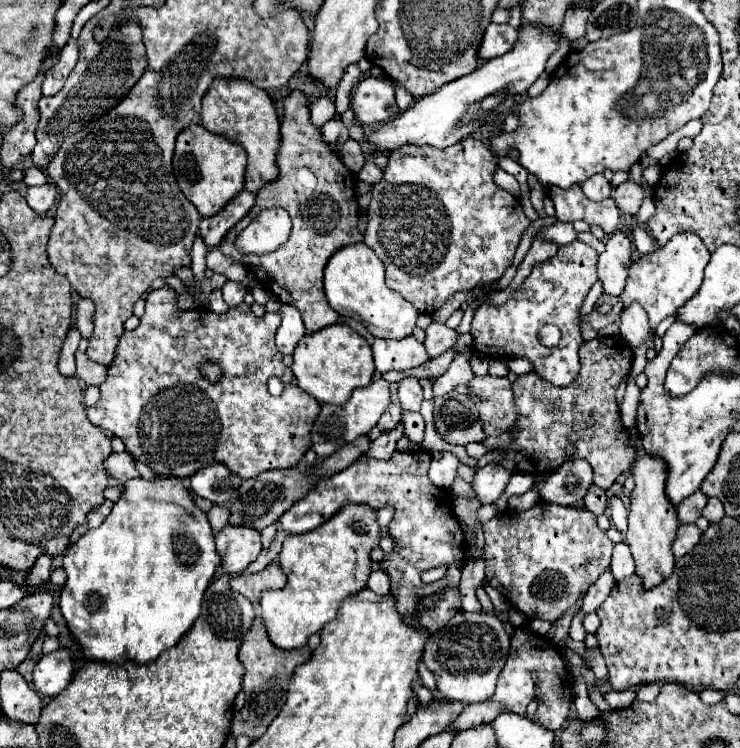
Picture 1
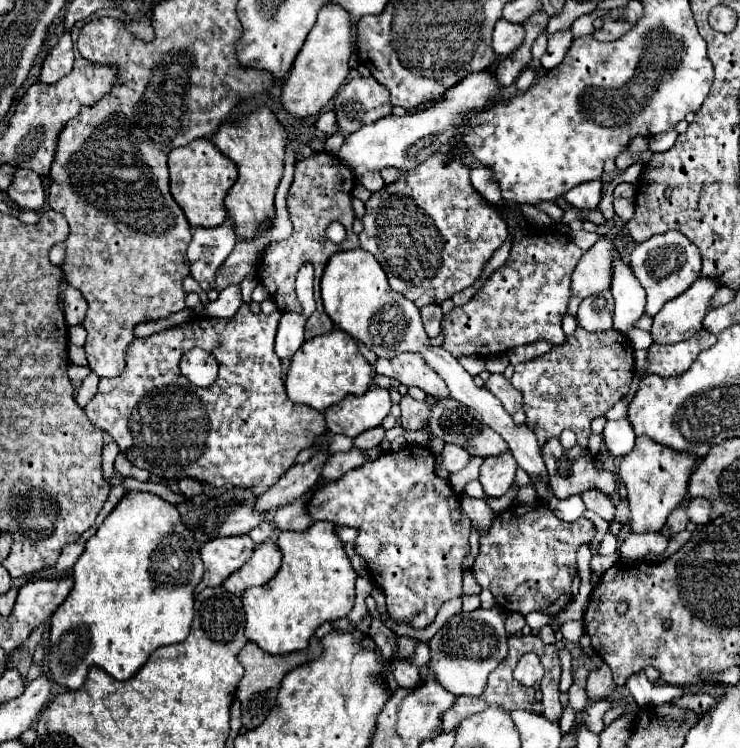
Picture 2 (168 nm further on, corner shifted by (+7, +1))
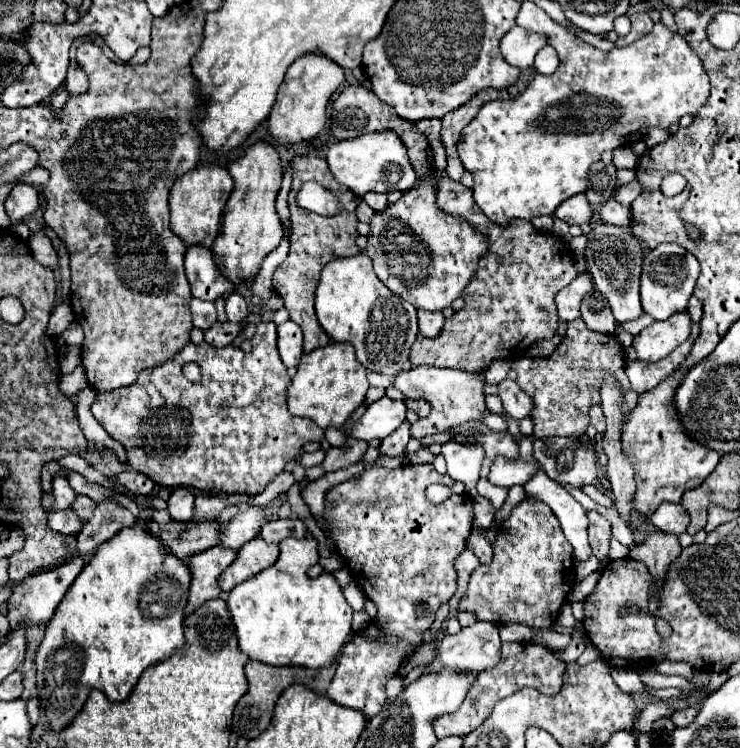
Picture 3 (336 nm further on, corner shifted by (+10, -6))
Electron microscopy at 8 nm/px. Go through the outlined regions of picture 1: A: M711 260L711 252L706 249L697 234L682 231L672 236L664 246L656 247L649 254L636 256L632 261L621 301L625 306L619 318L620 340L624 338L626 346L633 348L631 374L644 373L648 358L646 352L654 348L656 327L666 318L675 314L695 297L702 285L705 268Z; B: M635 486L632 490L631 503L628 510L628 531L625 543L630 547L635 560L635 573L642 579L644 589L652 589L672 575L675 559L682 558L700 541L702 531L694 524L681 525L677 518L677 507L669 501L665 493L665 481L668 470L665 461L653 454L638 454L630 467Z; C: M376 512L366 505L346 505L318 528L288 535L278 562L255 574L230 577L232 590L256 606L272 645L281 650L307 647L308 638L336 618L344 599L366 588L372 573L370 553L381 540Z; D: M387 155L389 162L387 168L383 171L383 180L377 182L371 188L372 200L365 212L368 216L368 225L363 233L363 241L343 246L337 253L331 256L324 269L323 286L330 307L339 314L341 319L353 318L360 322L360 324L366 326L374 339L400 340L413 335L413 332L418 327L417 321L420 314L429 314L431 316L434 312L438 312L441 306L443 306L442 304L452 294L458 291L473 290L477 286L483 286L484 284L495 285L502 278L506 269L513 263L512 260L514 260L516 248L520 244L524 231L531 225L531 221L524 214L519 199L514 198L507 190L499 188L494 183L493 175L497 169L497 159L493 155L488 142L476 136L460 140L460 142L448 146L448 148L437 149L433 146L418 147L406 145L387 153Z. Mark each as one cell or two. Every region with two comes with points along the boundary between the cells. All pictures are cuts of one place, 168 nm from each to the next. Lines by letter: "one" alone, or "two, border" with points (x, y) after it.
A: two, border (625, 307), (633, 301), (638, 303), (646, 314), (650, 327), (646, 339), (633, 349)
B: two, border (680, 524), (670, 547), (675, 558)
C: two, border (278, 562), (279, 567), (286, 576), (285, 584), (277, 590), (266, 592), (256, 605)
D: two, border (362, 241), (376, 254), (383, 264), (385, 283), (396, 292), (399, 292), (420, 313)

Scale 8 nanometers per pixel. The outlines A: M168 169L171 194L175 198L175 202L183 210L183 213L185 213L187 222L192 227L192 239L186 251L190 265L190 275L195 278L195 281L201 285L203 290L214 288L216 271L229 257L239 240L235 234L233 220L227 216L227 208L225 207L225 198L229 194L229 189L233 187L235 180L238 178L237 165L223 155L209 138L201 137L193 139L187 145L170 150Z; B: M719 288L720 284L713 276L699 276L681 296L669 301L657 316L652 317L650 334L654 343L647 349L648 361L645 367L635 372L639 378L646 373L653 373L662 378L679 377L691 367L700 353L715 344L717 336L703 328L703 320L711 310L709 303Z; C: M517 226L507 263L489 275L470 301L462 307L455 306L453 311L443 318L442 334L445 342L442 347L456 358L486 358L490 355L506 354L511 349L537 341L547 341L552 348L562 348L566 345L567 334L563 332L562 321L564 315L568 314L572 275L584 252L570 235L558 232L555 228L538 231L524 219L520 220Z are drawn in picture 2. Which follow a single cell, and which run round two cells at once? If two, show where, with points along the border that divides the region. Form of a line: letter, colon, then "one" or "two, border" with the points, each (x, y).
A: two, border (227, 216), (214, 226), (194, 226), (192, 228)
B: two, border (702, 328), (688, 338), (677, 342), (669, 344), (654, 343)
C: one

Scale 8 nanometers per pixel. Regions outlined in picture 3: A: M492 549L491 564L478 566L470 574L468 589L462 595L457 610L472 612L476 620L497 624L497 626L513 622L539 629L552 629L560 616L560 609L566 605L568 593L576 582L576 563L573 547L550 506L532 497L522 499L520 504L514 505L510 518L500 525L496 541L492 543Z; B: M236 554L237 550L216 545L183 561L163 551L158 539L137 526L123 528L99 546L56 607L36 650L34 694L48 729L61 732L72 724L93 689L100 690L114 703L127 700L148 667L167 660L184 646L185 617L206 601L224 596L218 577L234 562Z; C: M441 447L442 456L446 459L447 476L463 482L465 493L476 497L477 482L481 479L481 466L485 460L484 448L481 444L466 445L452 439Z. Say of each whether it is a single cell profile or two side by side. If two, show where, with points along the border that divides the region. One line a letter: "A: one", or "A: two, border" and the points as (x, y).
A: one
B: two, border (185, 561), (189, 572), (189, 586), (184, 608), (185, 616)
C: one

